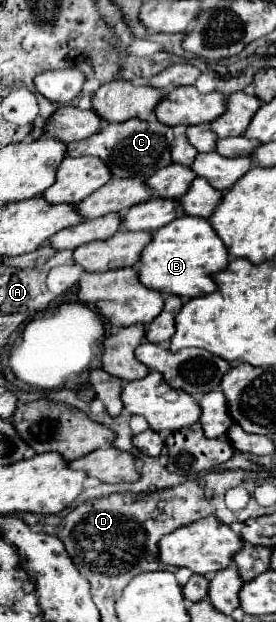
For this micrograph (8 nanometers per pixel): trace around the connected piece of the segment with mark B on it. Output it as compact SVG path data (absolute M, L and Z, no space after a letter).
M186 215L164 225L164 229L152 233L152 241L144 247L144 253L140 255L138 277L140 283L152 291L192 299L198 295L212 293L216 289L210 275L224 269L226 263L228 263L226 247L212 229L210 221Z

